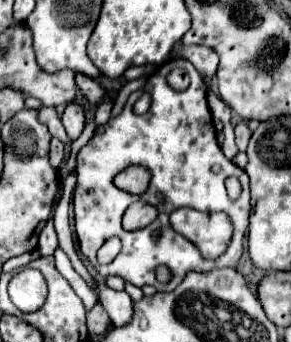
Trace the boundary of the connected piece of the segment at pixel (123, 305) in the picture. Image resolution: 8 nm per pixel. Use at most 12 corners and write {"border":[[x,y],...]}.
{"border":[[95,282],[99,302],[115,326],[131,320],[133,300],[125,290]]}

